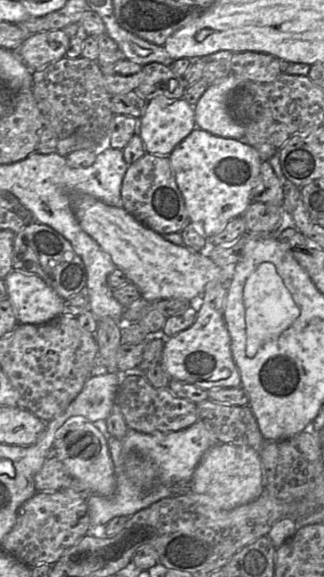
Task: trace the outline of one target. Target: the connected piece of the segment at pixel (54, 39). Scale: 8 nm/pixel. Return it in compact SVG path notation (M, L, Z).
M62 29L43 31L29 35L17 52L26 66L35 71L64 57L69 41Z

